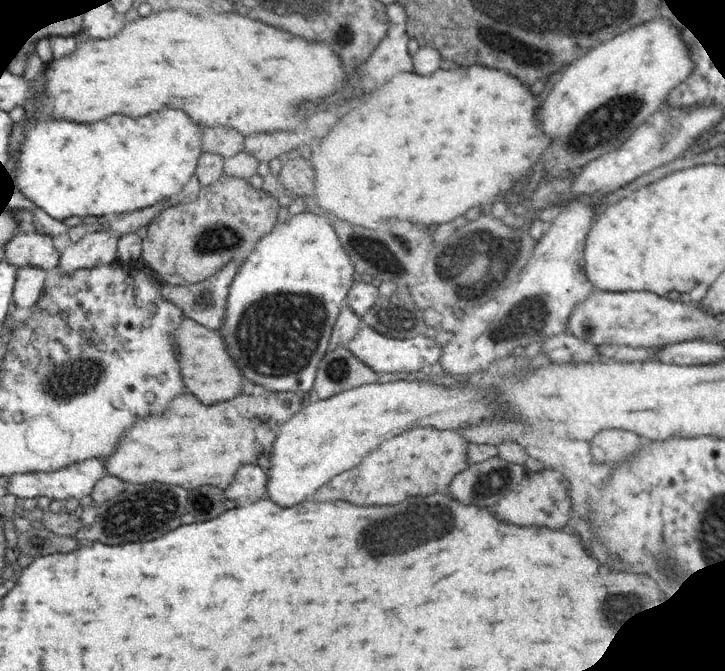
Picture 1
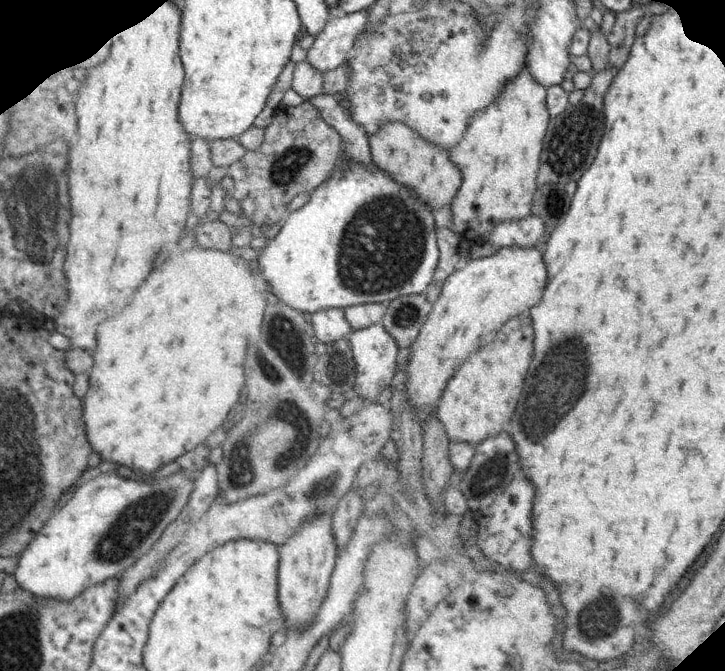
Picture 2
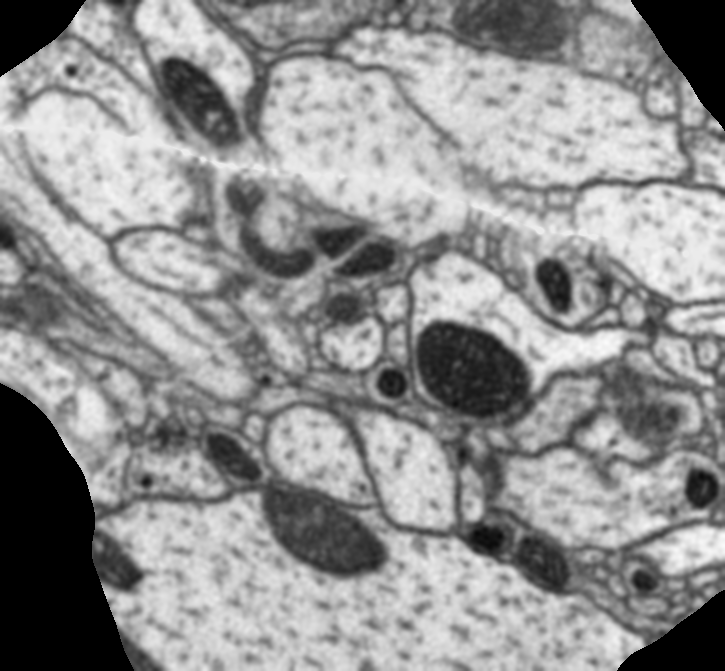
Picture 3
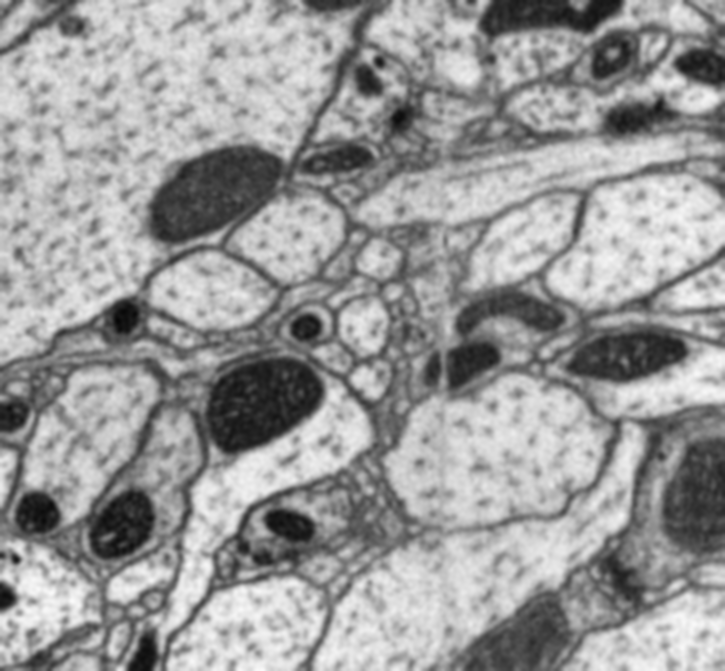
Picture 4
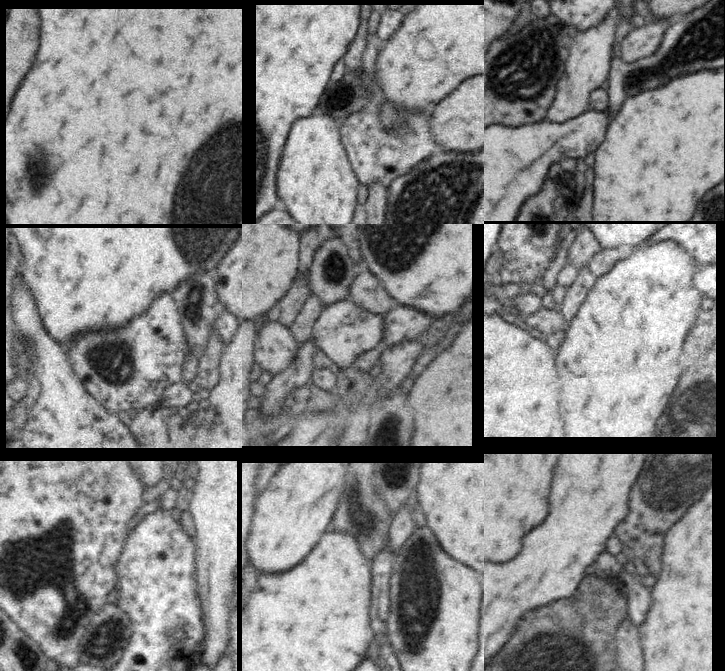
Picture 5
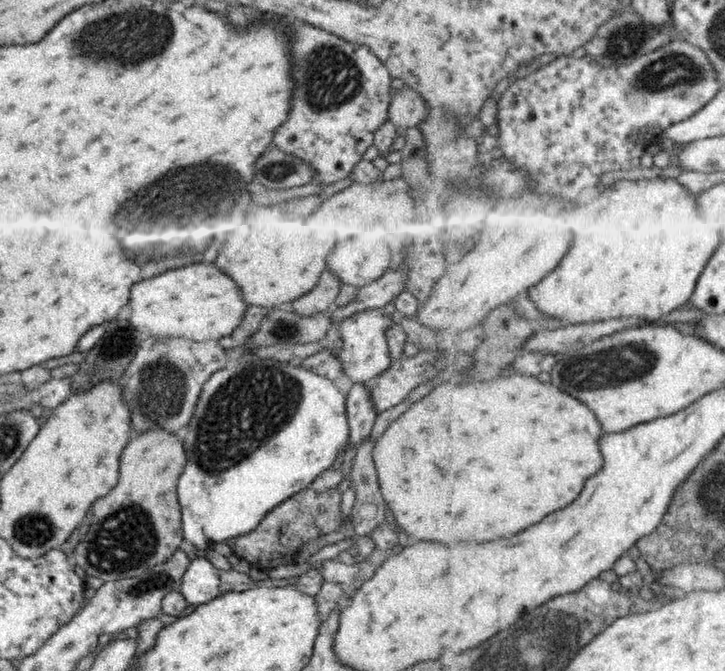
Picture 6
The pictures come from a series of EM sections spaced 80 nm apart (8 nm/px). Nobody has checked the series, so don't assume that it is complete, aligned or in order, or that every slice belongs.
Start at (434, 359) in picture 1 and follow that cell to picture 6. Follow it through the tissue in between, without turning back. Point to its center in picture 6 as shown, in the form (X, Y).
(364, 352)

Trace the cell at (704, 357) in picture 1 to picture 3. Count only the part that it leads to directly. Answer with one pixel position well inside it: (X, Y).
(4, 264)

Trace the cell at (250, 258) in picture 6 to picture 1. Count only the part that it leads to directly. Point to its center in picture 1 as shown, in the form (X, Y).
(417, 461)

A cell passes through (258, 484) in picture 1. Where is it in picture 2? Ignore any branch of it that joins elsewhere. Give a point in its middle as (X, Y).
(525, 233)

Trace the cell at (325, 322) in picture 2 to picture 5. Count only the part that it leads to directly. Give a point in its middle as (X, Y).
(401, 323)

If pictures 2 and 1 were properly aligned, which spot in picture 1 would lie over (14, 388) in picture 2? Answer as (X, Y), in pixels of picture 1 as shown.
(468, 0)

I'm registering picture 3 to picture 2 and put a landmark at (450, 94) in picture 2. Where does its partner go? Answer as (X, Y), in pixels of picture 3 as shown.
(601, 448)

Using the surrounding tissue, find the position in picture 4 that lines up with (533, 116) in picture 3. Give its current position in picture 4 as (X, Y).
(430, 608)

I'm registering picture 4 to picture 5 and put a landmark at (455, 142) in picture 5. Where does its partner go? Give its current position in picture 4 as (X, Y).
(176, 439)

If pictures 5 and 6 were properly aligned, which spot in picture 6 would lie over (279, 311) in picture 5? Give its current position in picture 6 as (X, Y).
(340, 268)

